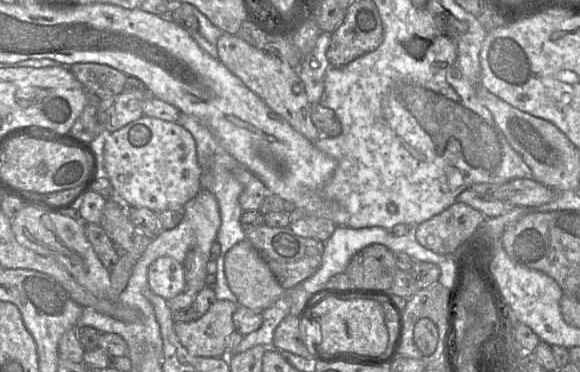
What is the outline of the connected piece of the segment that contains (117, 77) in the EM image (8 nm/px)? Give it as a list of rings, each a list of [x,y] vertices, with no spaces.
[[[81,62],[68,67],[85,91],[97,95],[100,99],[109,98],[125,90],[127,75],[111,66]]]

